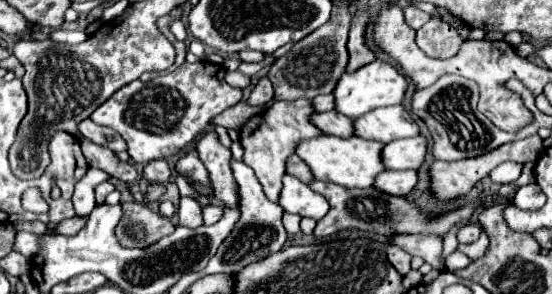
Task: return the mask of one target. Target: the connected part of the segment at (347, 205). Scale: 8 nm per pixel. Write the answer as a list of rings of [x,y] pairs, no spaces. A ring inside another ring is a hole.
[[[313,180],[309,184],[311,188],[315,188],[317,194],[325,196],[329,202],[329,212],[325,214],[325,218],[321,218],[315,226],[315,236],[331,236],[339,230],[349,230],[349,228],[359,228],[365,232],[375,232],[375,234],[383,234],[383,236],[395,236],[395,234],[439,234],[445,236],[447,230],[457,224],[463,218],[469,218],[471,212],[475,210],[475,202],[467,204],[461,210],[449,212],[443,218],[435,218],[435,220],[427,220],[423,214],[419,214],[419,210],[415,208],[413,202],[409,202],[403,196],[389,196],[383,194],[375,188],[365,188],[365,190],[357,190],[357,188],[343,188],[337,184],[329,184],[329,182],[319,182]]]

